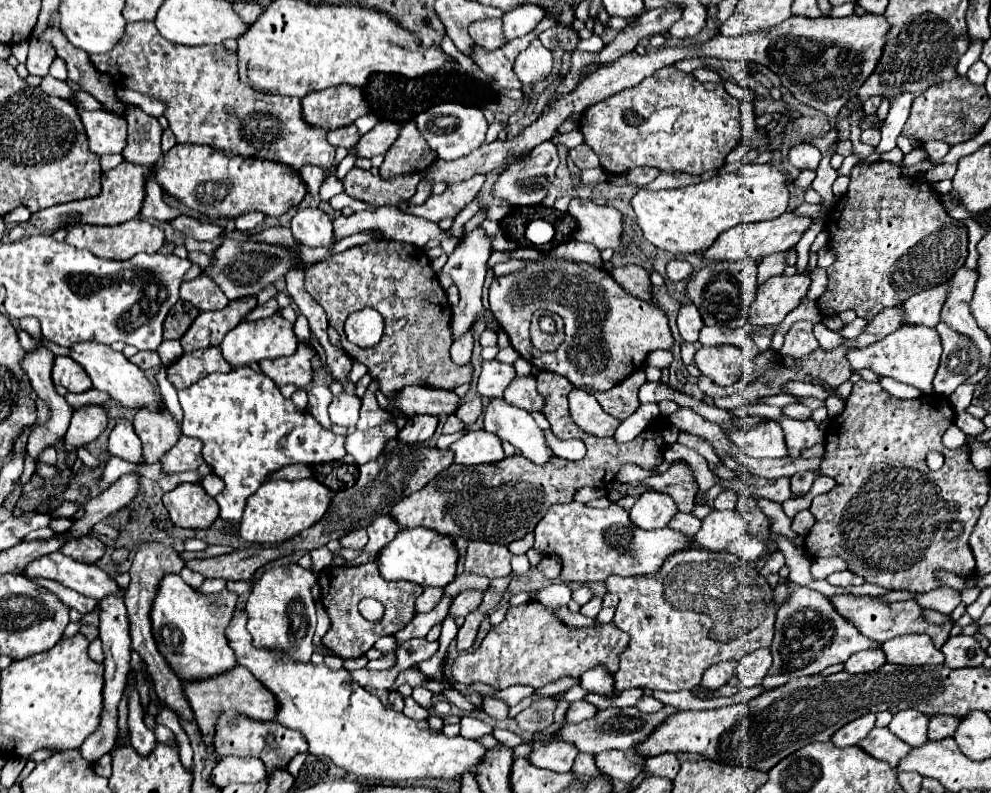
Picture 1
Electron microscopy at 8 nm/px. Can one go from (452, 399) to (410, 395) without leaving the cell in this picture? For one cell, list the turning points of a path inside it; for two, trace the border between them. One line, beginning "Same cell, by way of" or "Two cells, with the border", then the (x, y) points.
Same cell, by way of (431, 396)

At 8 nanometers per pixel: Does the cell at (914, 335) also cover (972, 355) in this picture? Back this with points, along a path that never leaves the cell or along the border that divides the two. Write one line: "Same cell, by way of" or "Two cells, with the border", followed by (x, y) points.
Two cells, with the border (933, 393), (932, 382), (934, 376), (936, 375), (941, 360), (941, 355), (943, 352), (940, 334), (938, 334), (936, 327)

